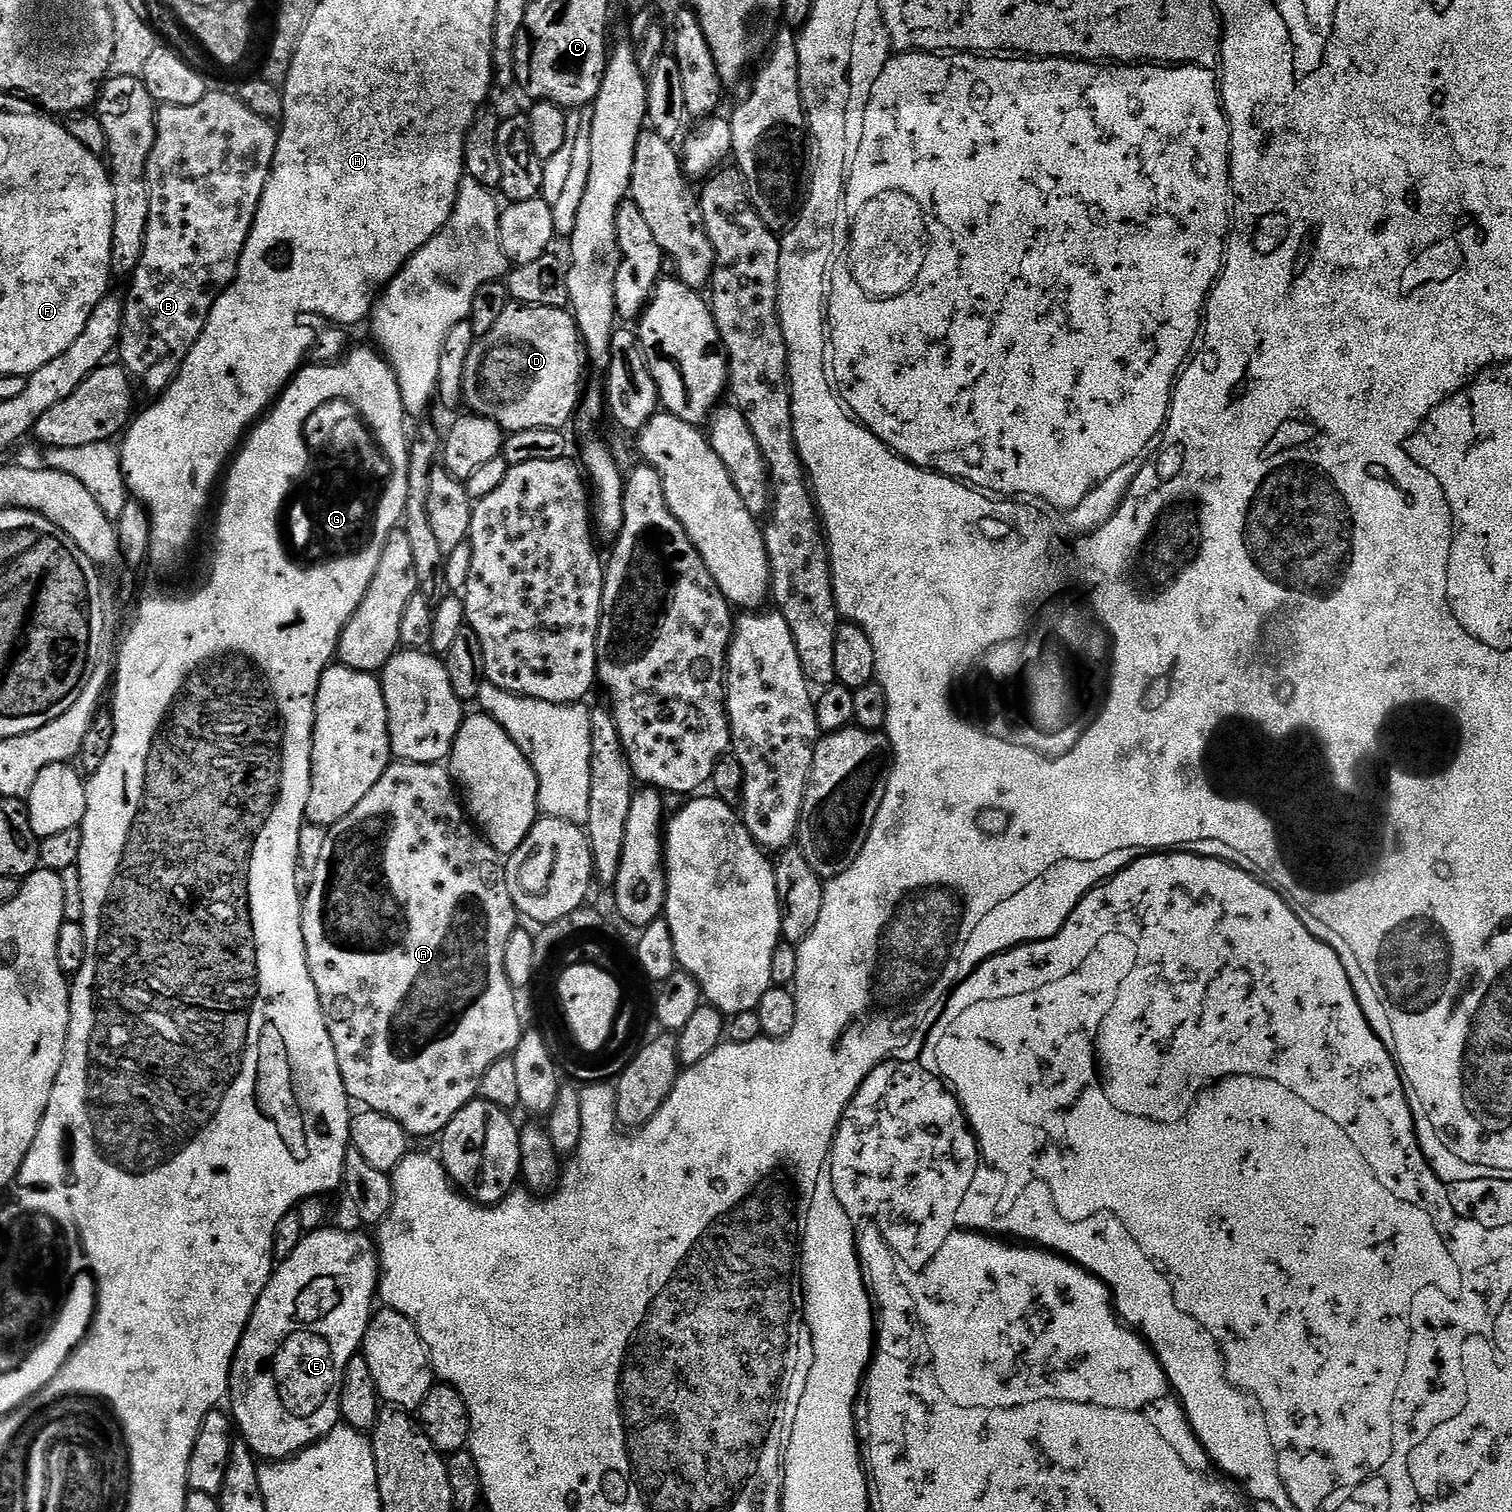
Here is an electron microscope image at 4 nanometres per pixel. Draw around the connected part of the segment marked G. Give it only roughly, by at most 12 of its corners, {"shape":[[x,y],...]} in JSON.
{"shape":[[348,396],[300,420],[276,508],[292,568],[372,548],[396,464]]}

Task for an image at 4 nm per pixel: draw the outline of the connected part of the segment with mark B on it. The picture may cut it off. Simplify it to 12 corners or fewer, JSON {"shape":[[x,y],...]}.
{"shape":[[165,104],[118,360],[171,386],[236,277],[277,129]]}

